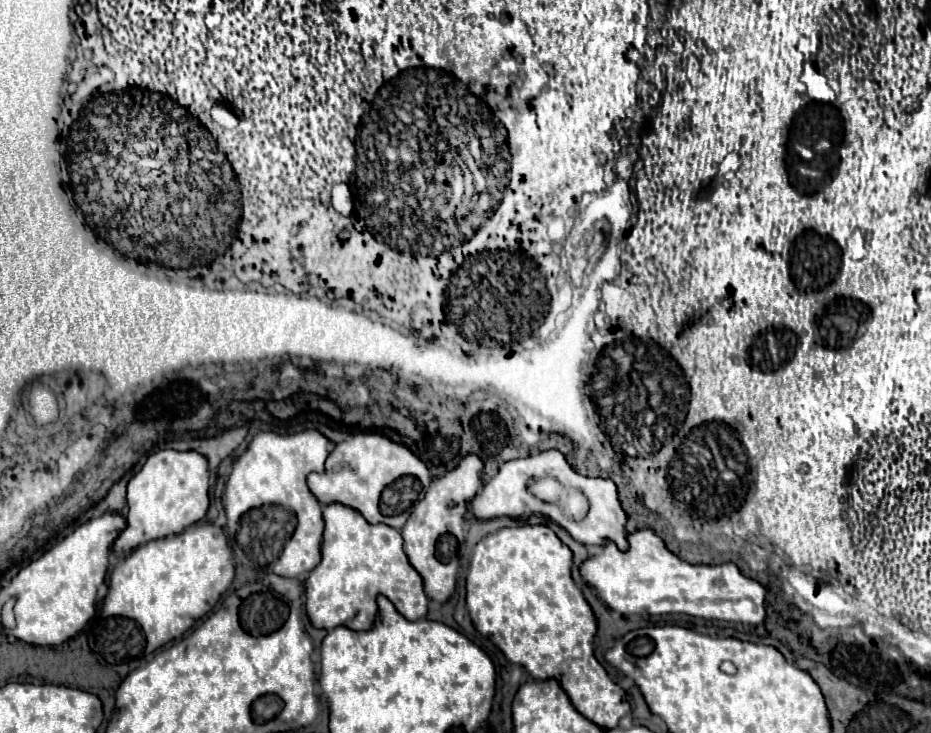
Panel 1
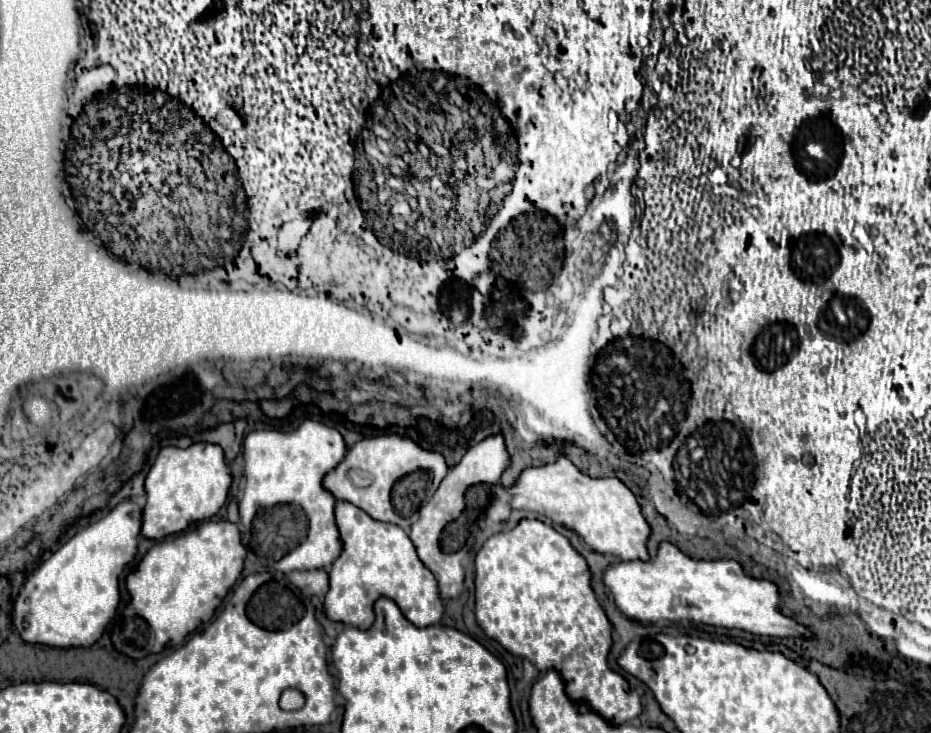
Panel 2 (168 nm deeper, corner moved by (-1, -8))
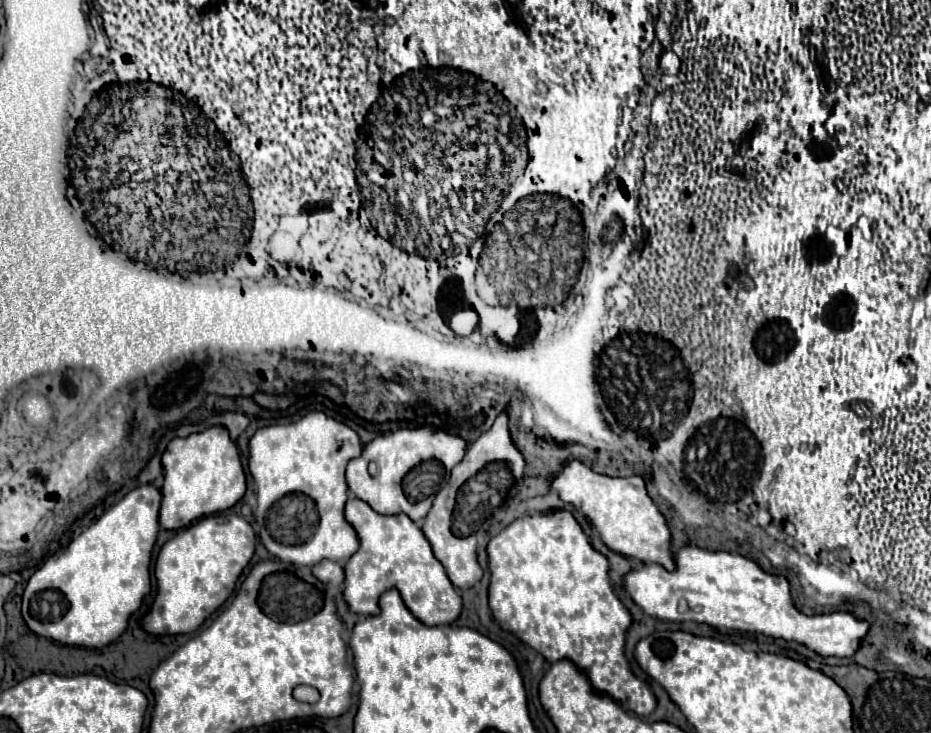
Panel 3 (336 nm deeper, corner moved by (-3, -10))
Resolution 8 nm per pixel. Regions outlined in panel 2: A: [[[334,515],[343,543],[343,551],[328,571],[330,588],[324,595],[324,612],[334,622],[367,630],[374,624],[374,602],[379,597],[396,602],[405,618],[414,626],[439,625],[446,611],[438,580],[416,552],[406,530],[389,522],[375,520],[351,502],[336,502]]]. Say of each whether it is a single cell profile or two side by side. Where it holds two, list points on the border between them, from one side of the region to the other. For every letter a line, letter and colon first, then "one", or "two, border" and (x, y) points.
A: one

